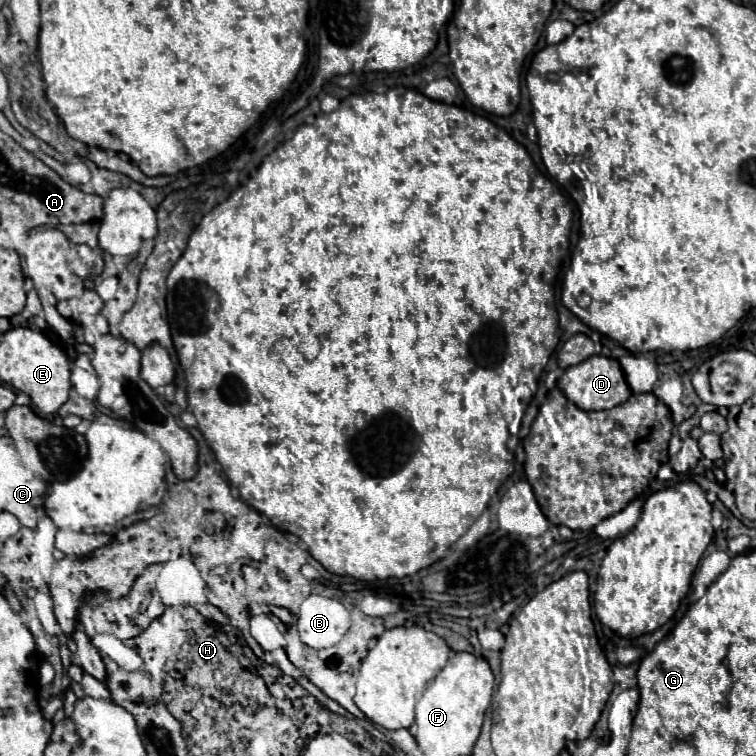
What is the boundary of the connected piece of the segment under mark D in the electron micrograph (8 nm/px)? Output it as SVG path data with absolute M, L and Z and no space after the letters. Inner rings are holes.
M593 355L585 359L583 363L577 363L573 367L567 367L561 379L557 381L557 387L565 393L569 401L573 401L577 407L585 411L599 411L599 409L613 409L621 403L625 403L631 397L629 385L625 383L625 375L621 371L621 365L617 359Z

